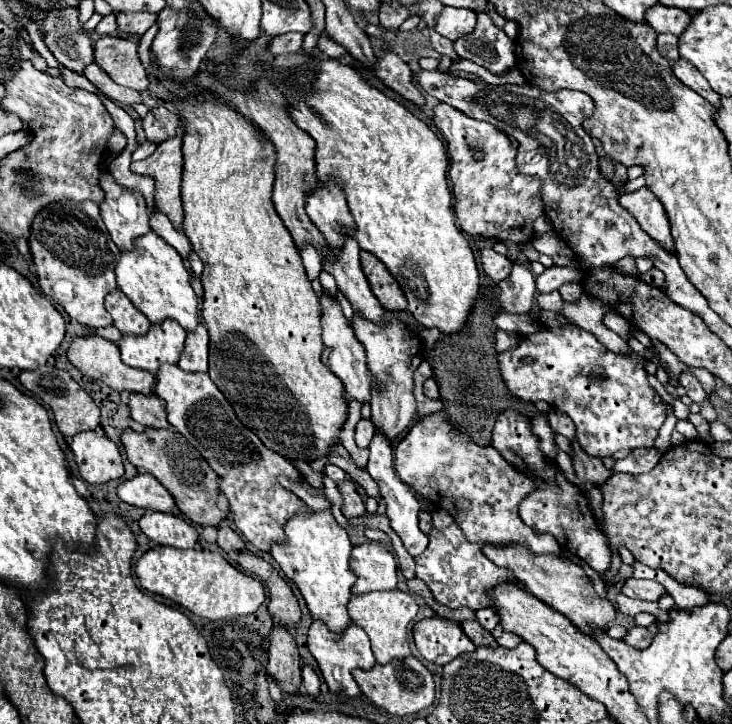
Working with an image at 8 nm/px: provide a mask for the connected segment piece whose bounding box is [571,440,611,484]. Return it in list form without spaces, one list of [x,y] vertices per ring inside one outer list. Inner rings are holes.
[[[571,440],[571,462],[573,462],[573,470],[583,480],[601,484],[603,480],[607,480],[611,476],[611,472],[603,466],[603,462],[595,456],[585,454],[585,450],[579,446],[577,440]]]

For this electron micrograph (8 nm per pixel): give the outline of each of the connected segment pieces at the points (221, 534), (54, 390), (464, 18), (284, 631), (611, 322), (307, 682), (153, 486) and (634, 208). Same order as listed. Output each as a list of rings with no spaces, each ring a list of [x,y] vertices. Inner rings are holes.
[[[217,526],[215,530],[217,530],[217,544],[225,552],[237,552],[237,550],[245,548],[243,538],[237,532],[233,532],[229,526]]]
[[[41,366],[37,370],[21,370],[19,374],[21,384],[33,392],[37,398],[41,398],[43,404],[47,404],[53,414],[55,414],[55,422],[57,428],[61,430],[61,434],[65,438],[71,438],[75,432],[79,430],[95,430],[99,428],[99,406],[93,402],[93,398],[71,378],[71,374],[67,370],[59,370],[55,366]]]
[[[445,8],[437,18],[437,32],[449,40],[457,40],[475,28],[477,12],[465,8]]]
[[[273,626],[269,632],[269,664],[267,672],[279,680],[281,688],[297,694],[301,686],[301,658],[295,644],[295,634],[287,626]]]
[[[609,310],[605,316],[603,316],[603,324],[609,328],[609,330],[613,330],[615,334],[619,334],[623,340],[629,340],[633,334],[631,334],[631,328],[629,328],[629,322],[623,318],[623,316],[619,316],[617,312],[613,312],[613,310]]]
[[[305,664],[303,666],[303,686],[305,686],[305,690],[307,690],[307,694],[309,696],[317,696],[319,694],[319,676],[317,676],[317,672],[309,666],[309,664]]]
[[[137,474],[131,480],[119,484],[117,494],[123,502],[145,508],[145,510],[159,510],[159,512],[173,512],[175,502],[173,496],[149,474]]]
[[[625,182],[617,184],[617,196],[619,204],[629,210],[639,226],[665,250],[673,252],[673,238],[671,238],[671,226],[667,222],[667,214],[663,210],[663,204],[649,188],[639,188],[635,192],[625,190]]]

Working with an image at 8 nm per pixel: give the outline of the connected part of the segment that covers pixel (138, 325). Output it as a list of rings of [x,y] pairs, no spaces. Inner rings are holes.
[[[115,290],[105,298],[105,308],[121,336],[143,336],[149,332],[151,322],[131,304],[131,300],[121,290]]]

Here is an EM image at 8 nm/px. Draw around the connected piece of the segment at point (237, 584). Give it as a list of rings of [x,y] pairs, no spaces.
[[[157,546],[147,550],[135,564],[141,588],[165,596],[197,616],[219,620],[227,616],[253,614],[265,600],[259,578],[233,568],[219,552],[179,550],[173,546]]]

